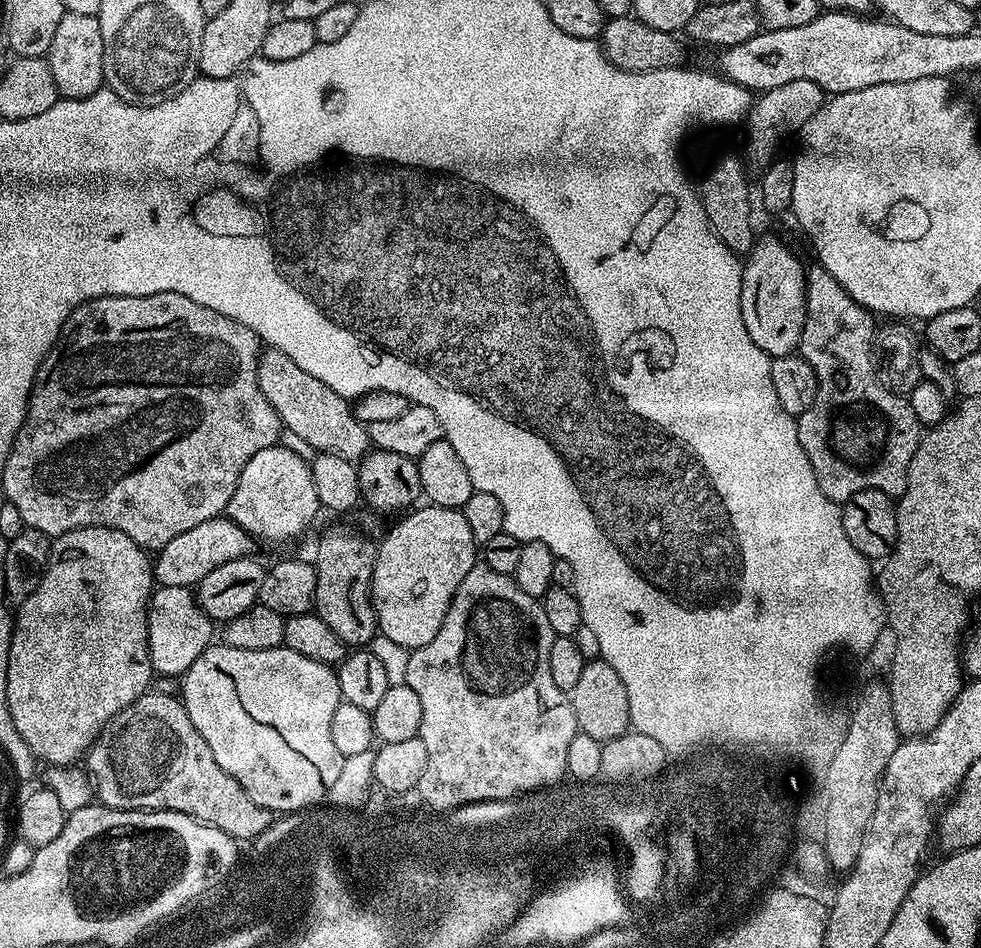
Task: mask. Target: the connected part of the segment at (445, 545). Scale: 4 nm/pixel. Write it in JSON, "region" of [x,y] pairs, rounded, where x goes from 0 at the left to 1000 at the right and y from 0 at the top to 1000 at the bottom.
{"region":[[[438,531],[428,535],[421,535],[415,542],[409,543],[405,547],[409,549],[392,563],[391,571],[386,571],[379,598],[379,638],[383,645],[386,670],[417,686],[434,681],[442,669],[446,669],[471,610],[475,610],[487,593],[487,575],[483,563],[479,563],[479,551],[475,551],[470,537]]]}

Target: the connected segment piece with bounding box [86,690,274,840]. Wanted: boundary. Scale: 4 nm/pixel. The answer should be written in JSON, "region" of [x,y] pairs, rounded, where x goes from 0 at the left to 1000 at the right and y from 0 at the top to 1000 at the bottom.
{"region":[[[152,728],[144,732],[137,741],[133,741],[133,745],[125,747],[103,770],[102,777],[94,784],[94,788],[88,794],[89,802],[88,810],[92,815],[97,843],[107,852],[119,852],[125,857],[180,857],[181,859],[190,859],[194,863],[203,865],[205,869],[213,869],[230,880],[234,880],[238,886],[258,886],[261,882],[267,880],[268,877],[271,877],[279,866],[279,858],[275,853],[263,850],[263,846],[259,846],[253,841],[251,833],[247,833],[245,826],[239,821],[234,821],[234,816],[230,816],[230,812],[226,812],[226,808],[222,808],[222,804],[218,804],[218,794],[214,792],[214,787],[210,787],[206,774],[202,774],[202,770],[198,770],[198,762],[194,762],[194,753],[190,753],[190,745],[187,737],[175,730]]]}

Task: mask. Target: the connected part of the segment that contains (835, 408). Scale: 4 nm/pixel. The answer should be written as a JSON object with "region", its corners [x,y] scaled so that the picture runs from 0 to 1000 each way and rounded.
{"region":[[[825,277],[822,290],[824,330],[813,371],[831,388],[834,411],[828,430],[819,435],[811,444],[813,466],[818,466],[818,475],[822,475],[822,483],[826,483],[830,504],[834,504],[834,513],[842,525],[859,530],[875,521],[875,517],[888,515],[915,525],[924,517],[928,487],[932,483],[932,475],[938,468],[940,449],[936,441],[932,441],[926,419],[907,412],[895,396],[895,384],[891,379],[891,355],[895,342],[889,339],[892,338],[890,330],[871,319],[854,293],[850,293],[850,289],[846,289],[836,277]]]}

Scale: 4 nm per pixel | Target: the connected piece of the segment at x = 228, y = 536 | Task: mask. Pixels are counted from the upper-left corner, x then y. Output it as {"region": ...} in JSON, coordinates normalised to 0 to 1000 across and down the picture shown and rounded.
{"region":[[[225,542],[205,551],[203,555],[197,555],[195,559],[189,559],[181,563],[169,576],[162,579],[157,586],[157,612],[164,620],[169,618],[186,618],[196,620],[203,617],[214,601],[227,597],[229,593],[239,593],[243,589],[254,585],[258,580],[259,571],[247,555],[243,555],[231,543]]]}

